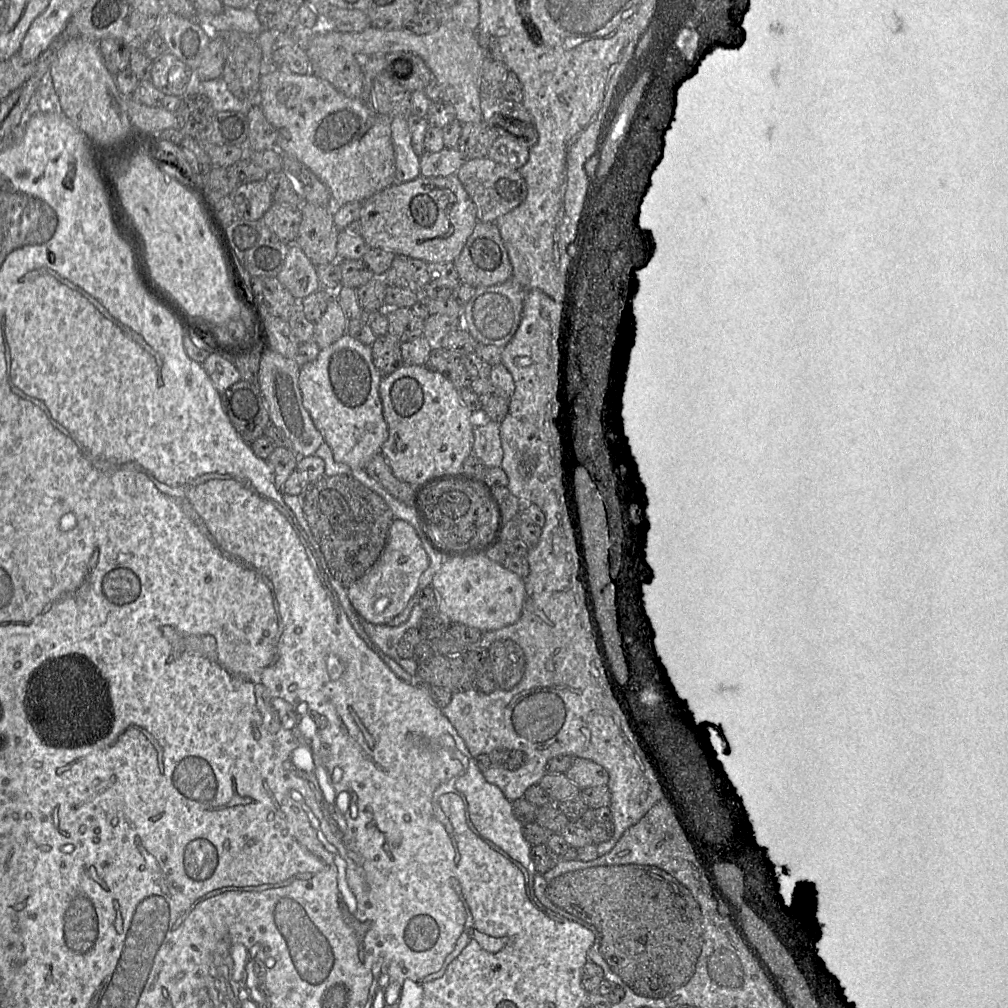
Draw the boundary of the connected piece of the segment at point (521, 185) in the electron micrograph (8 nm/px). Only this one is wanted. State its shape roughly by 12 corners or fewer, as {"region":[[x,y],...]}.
{"region":[[488,157],[456,176],[477,220],[495,223],[527,196],[520,171]]}

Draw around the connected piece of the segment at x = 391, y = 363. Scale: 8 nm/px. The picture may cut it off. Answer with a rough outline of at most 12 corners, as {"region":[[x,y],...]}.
{"region":[[378,335],[370,348],[382,376],[404,364],[401,341]]}

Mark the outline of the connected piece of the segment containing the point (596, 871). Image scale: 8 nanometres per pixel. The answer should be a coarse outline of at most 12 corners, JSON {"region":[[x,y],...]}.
{"region":[[655,866],[547,882],[637,995],[693,976],[702,914]]}

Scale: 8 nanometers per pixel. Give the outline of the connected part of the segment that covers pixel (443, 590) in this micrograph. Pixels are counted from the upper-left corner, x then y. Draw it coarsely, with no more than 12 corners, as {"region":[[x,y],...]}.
{"region":[[487,553],[443,560],[439,613],[481,632],[515,623],[523,578]]}

